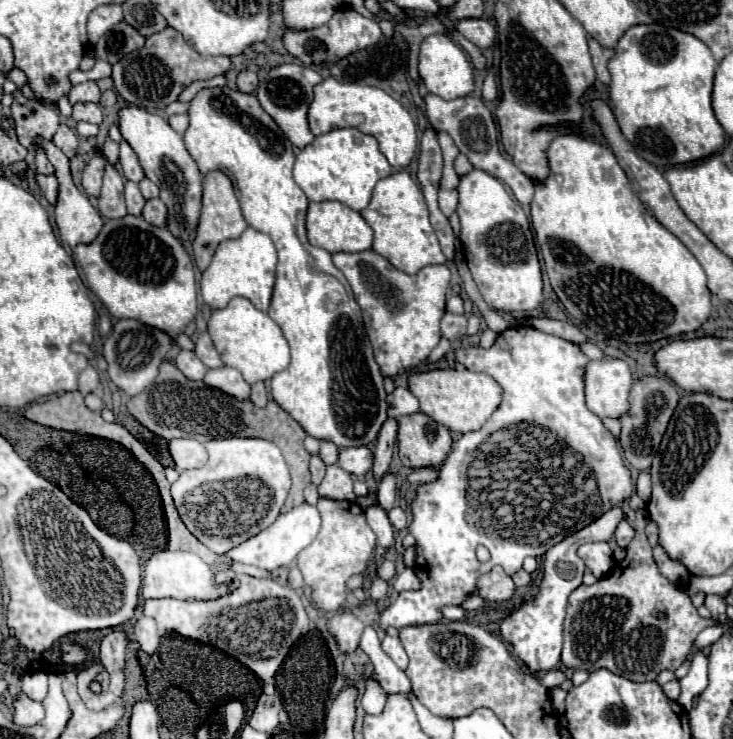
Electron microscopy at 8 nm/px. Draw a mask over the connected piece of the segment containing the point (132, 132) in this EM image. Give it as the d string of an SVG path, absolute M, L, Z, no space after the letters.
M123 106L117 110L117 126L121 130L123 140L129 142L129 146L135 150L139 164L149 180L153 180L157 186L165 186L165 176L167 176L167 188L161 190L161 200L169 208L169 220L167 228L173 236L179 240L191 238L191 232L197 226L199 220L199 210L201 210L201 180L203 176L199 174L199 168L195 160L189 156L183 136L177 134L169 122L157 114L147 112L145 108L137 106Z

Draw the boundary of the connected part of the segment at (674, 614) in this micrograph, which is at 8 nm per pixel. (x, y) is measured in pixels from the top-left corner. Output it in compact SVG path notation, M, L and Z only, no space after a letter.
M639 508L635 512L635 538L627 546L627 556L607 578L585 586L581 584L569 594L567 616L565 616L565 644L561 660L569 668L583 668L595 672L599 668L607 668L617 676L623 676L633 682L651 682L663 670L677 670L681 662L687 660L693 640L697 634L715 624L713 618L701 618L697 608L693 606L689 594L683 586L669 582L657 568L651 552L651 544L645 536L645 524L649 520L649 512Z

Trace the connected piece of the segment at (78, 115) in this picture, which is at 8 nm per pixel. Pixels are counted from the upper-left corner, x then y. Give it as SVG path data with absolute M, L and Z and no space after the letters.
M87 102L87 104L75 104L75 106L73 106L73 114L71 114L71 118L73 118L75 122L85 120L85 122L91 122L91 124L101 124L103 114L101 114L99 104L91 104L91 102Z

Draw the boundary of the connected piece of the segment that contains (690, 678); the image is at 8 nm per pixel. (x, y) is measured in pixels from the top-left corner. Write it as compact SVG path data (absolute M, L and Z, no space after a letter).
M697 652L691 658L691 670L687 676L679 680L679 684L681 684L681 696L677 702L685 710L691 710L693 698L699 696L707 688L707 658L701 652Z

